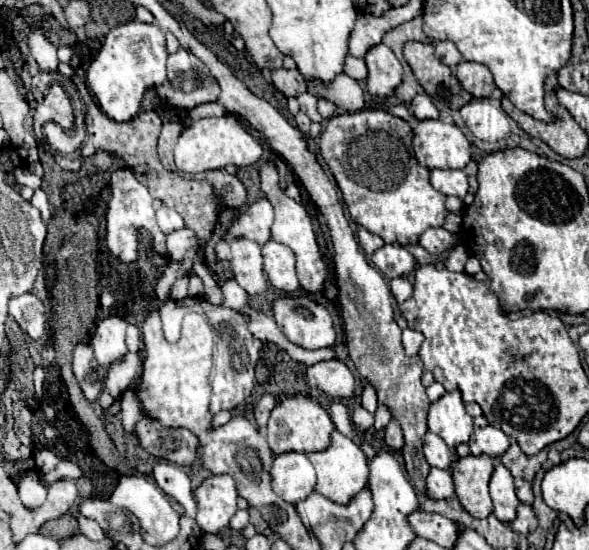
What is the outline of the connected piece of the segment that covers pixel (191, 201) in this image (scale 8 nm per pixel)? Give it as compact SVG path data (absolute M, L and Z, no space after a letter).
M72 77L76 89L80 91L84 103L86 103L86 129L88 129L88 143L94 147L94 151L106 151L106 153L118 153L126 165L132 169L132 173L136 175L136 179L148 187L150 195L166 201L170 207L174 207L186 221L186 227L194 229L202 239L208 239L212 235L214 223L214 209L216 205L210 199L212 193L212 185L208 181L196 181L196 179L186 179L174 171L168 171L156 153L156 141L160 135L160 127L162 127L162 119L158 117L156 111L144 111L138 117L126 121L126 123L116 123L114 119L108 119L94 103L94 97L90 93L90 89L86 87L86 83L80 77Z

